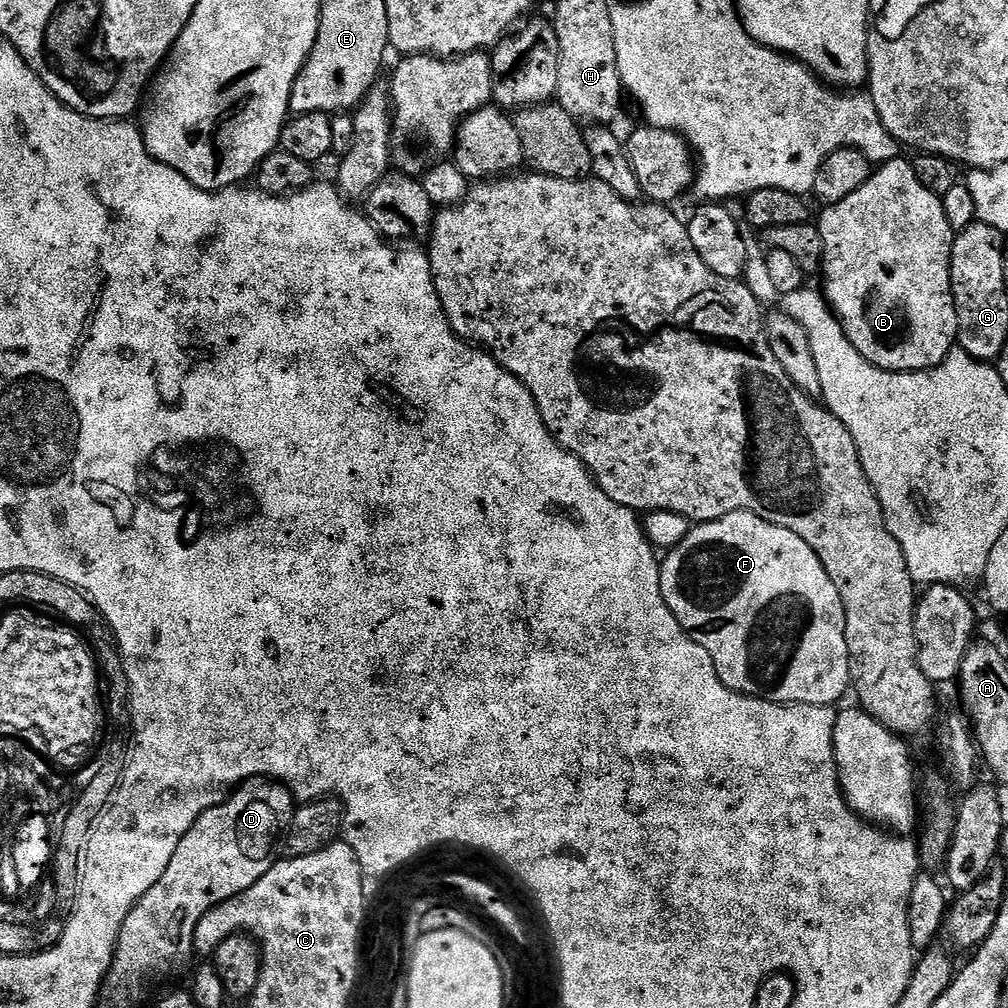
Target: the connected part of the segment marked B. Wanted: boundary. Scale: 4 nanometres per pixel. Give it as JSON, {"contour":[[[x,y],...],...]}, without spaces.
{"contour":[[[897,158],[879,165],[873,171],[871,178],[850,198],[842,198],[842,202],[827,205],[823,209],[820,220],[818,216],[818,227],[822,234],[822,246],[824,247],[824,258],[822,261],[822,277],[824,276],[824,288],[822,295],[828,301],[829,308],[836,314],[840,321],[846,338],[870,362],[874,367],[881,368],[883,372],[925,372],[927,368],[936,368],[948,357],[948,351],[956,344],[956,303],[952,293],[952,275],[950,274],[950,262],[952,261],[952,242],[954,233],[950,222],[946,222],[946,210],[941,197],[935,196],[922,182],[918,182],[918,174],[914,174],[911,163],[904,158]]]}

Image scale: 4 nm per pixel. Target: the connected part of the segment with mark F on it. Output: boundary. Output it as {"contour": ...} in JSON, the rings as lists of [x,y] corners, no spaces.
{"contour":[[[735,512],[689,527],[686,538],[667,549],[665,556],[660,566],[662,598],[682,630],[710,654],[725,686],[775,704],[839,705],[852,678],[846,650],[846,614],[838,586],[830,582],[818,554],[798,534],[774,526],[753,512]]]}

